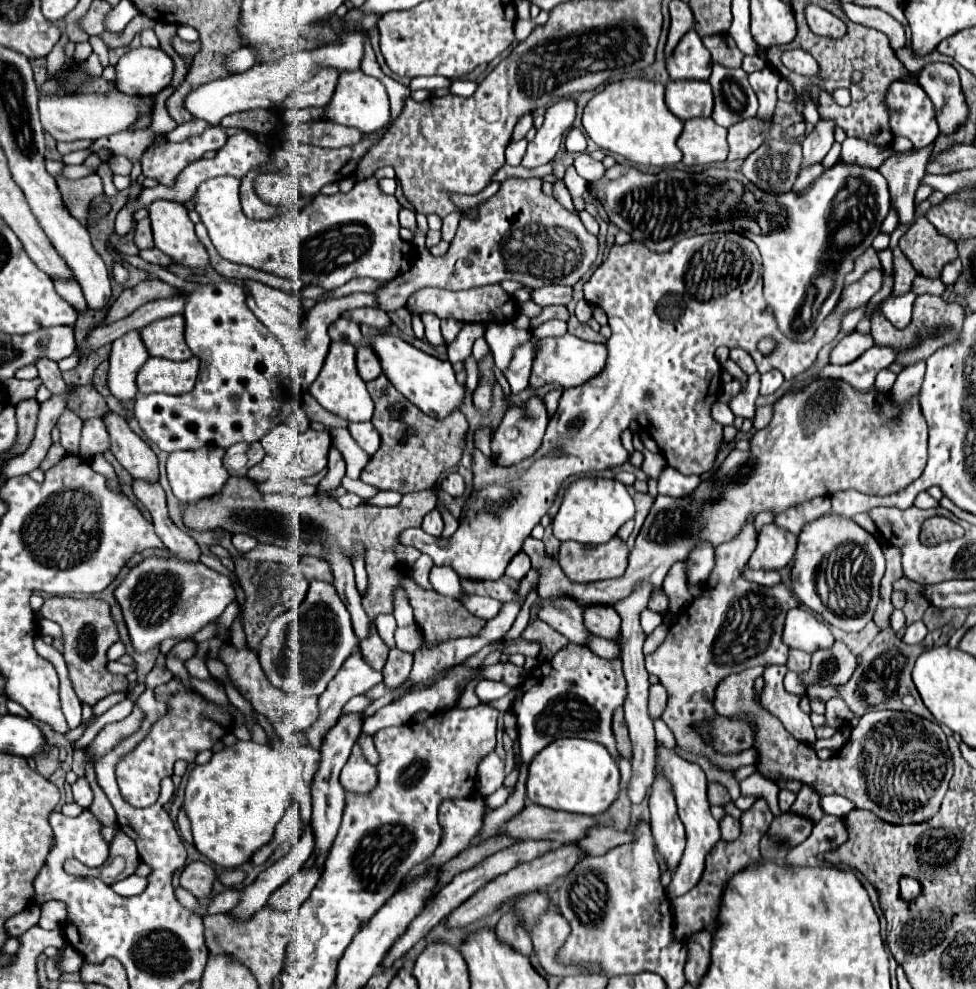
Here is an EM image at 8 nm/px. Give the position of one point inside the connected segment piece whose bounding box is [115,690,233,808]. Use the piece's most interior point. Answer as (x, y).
(193, 724)

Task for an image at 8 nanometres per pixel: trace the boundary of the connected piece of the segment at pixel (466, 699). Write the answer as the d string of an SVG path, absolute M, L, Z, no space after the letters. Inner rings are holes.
M479 677L479 678L476 678L475 680L472 680L466 687L461 699L460 699L460 702L459 702L459 705L458 705L458 708L463 708L463 709L467 709L467 708L472 708L472 707L475 707L477 705L480 704L480 700L479 698L476 696L475 694L475 686L481 681L481 680L484 680L483 678Z

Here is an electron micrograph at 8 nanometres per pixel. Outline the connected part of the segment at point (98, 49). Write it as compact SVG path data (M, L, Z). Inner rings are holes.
M91 36L91 38L89 38L89 44L93 46L93 52L95 52L95 54L99 54L101 66L103 66L103 68L107 68L107 66L109 66L109 58L107 58L107 48L105 48L103 40L101 40L99 36Z

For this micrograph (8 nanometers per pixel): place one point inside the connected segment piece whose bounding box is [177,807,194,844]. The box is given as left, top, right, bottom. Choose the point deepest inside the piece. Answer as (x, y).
(184, 826)

